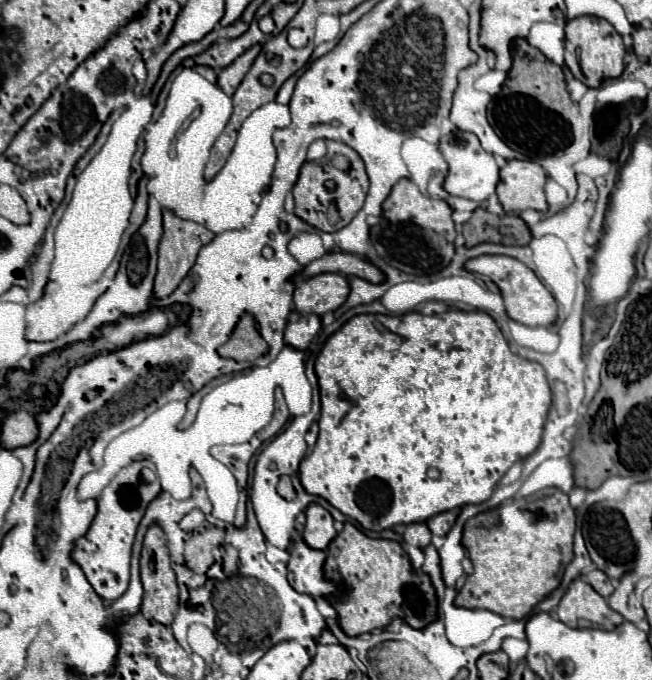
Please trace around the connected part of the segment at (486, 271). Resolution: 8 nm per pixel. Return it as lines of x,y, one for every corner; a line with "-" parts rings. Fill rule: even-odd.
477,256
465,262
467,272
489,276
501,290
507,316
525,326
549,326
557,318
557,302
551,292
539,282
535,272
511,256

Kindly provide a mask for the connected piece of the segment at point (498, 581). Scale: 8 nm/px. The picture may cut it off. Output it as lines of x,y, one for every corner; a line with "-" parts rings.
559,488
539,490
471,518
465,524
463,544
473,562
473,574
465,578
455,604
485,608
515,620
527,618
559,586
565,566
573,560
573,534
575,510

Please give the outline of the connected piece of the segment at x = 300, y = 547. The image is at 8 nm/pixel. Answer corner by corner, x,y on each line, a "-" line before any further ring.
303,540
293,544
291,558
287,562
287,580
289,584
307,596
313,598
329,598
337,584
325,580
325,552
309,548

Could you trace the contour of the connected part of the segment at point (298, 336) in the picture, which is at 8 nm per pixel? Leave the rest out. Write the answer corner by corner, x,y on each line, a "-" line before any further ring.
303,314
297,322
289,322
285,328
285,342
297,350
305,350
315,334
321,330
321,318
317,314

